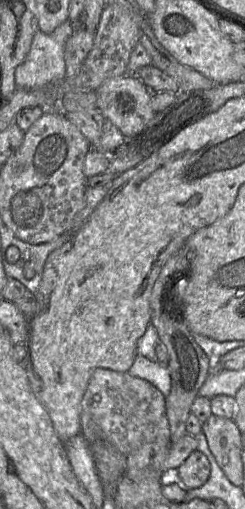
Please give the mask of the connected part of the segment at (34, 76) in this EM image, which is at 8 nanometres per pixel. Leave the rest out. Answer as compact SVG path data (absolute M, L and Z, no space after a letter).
M69 19L49 34L35 31L26 58L16 68L17 89L51 88L65 79L65 44L72 33L73 23Z

